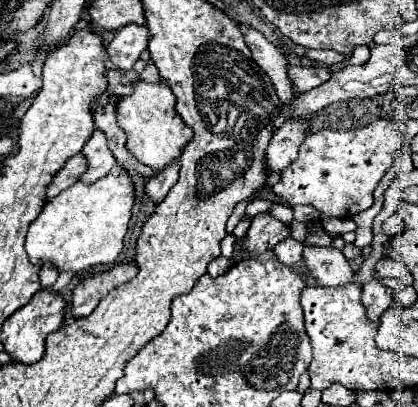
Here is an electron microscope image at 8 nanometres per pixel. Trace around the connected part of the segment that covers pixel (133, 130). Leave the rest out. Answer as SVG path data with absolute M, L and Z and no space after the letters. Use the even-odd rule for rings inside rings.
M138 80L134 84L134 94L120 98L116 104L116 116L120 128L128 136L128 150L152 170L164 170L168 164L176 162L184 146L192 140L194 132L182 122L176 112L176 98L168 84L146 84Z

